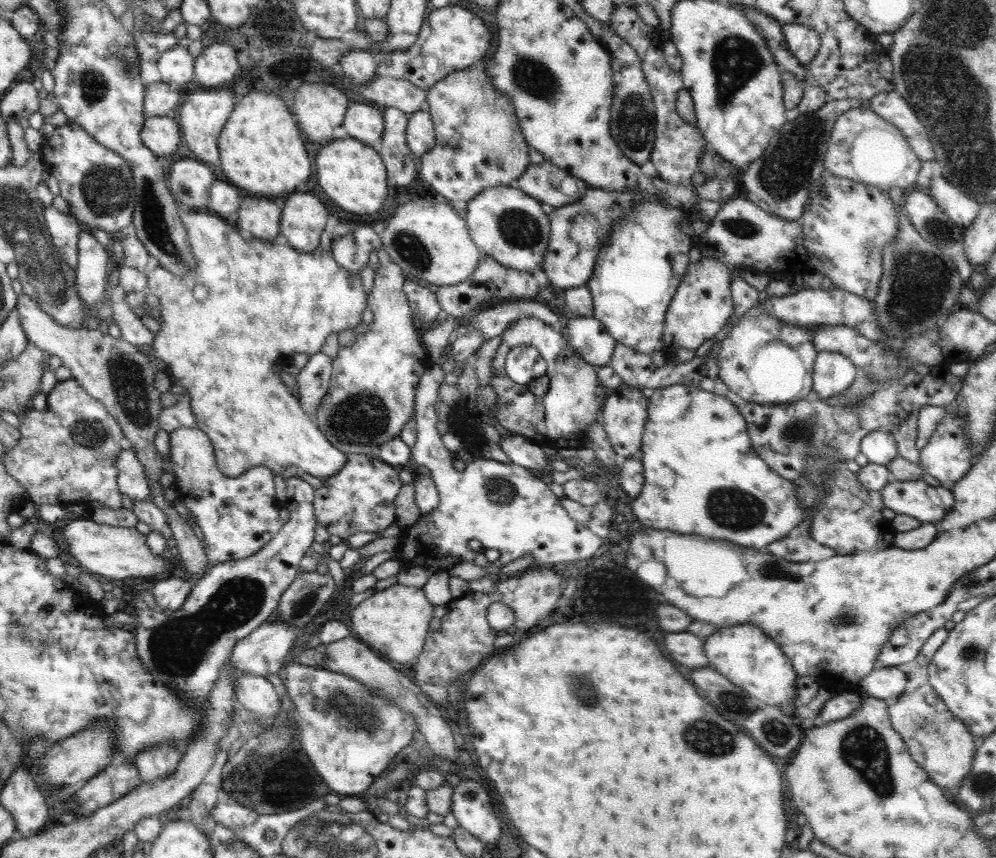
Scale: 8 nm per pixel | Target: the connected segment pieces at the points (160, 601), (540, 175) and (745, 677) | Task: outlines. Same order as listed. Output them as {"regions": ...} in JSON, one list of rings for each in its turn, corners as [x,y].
{"regions":[[[[167,575],[165,579],[162,578],[160,582],[154,584],[152,591],[159,610],[178,611],[184,605],[193,586],[194,583],[191,580],[182,577]]],[[[550,162],[530,163],[515,183],[516,187],[538,201],[543,202],[547,209],[574,203],[586,192],[587,184],[580,178],[574,178],[576,192],[565,194],[560,189],[560,182],[569,176],[564,170],[558,169]]],[[[748,624],[720,628],[706,638],[704,651],[710,661],[709,666],[713,666],[716,672],[723,674],[746,694],[763,704],[793,713],[793,700],[797,698],[797,674],[784,652],[762,629]]]]}

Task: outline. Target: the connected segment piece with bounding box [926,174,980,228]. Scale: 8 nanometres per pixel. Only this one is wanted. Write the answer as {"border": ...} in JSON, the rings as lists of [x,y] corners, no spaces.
{"border":[[[936,174],[932,176],[930,186],[926,188],[926,191],[944,211],[944,214],[958,226],[966,228],[978,216],[980,209],[978,202],[964,195],[958,187]]]}

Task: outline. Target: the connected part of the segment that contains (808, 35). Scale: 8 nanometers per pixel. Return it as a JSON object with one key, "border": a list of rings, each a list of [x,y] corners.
{"border":[[[794,22],[783,23],[782,32],[786,39],[787,49],[802,66],[809,65],[820,48],[819,34],[807,26]]]}

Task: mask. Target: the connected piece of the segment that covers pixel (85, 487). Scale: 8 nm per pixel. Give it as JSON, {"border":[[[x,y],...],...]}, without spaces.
{"border":[[[70,378],[58,382],[47,394],[47,411],[38,414],[31,407],[18,416],[21,437],[16,446],[6,450],[3,463],[36,505],[68,507],[72,502],[100,502],[106,508],[122,508],[116,462],[126,438],[104,404],[92,397],[76,379]]]}

